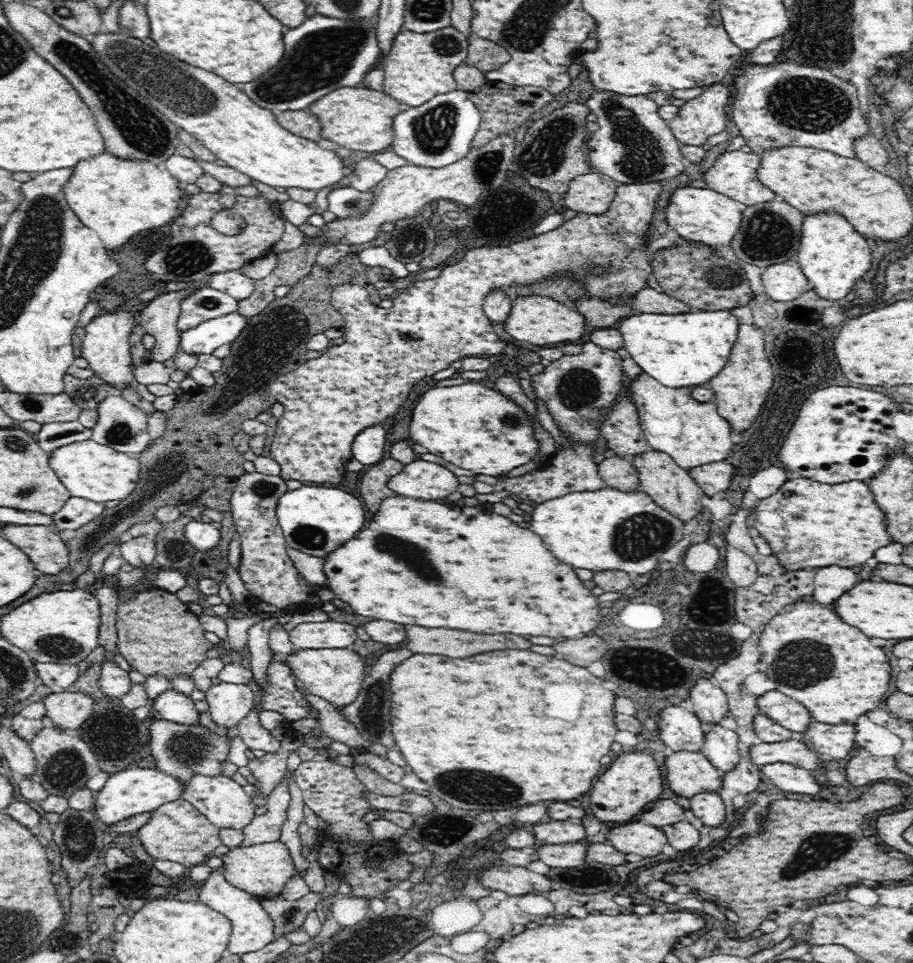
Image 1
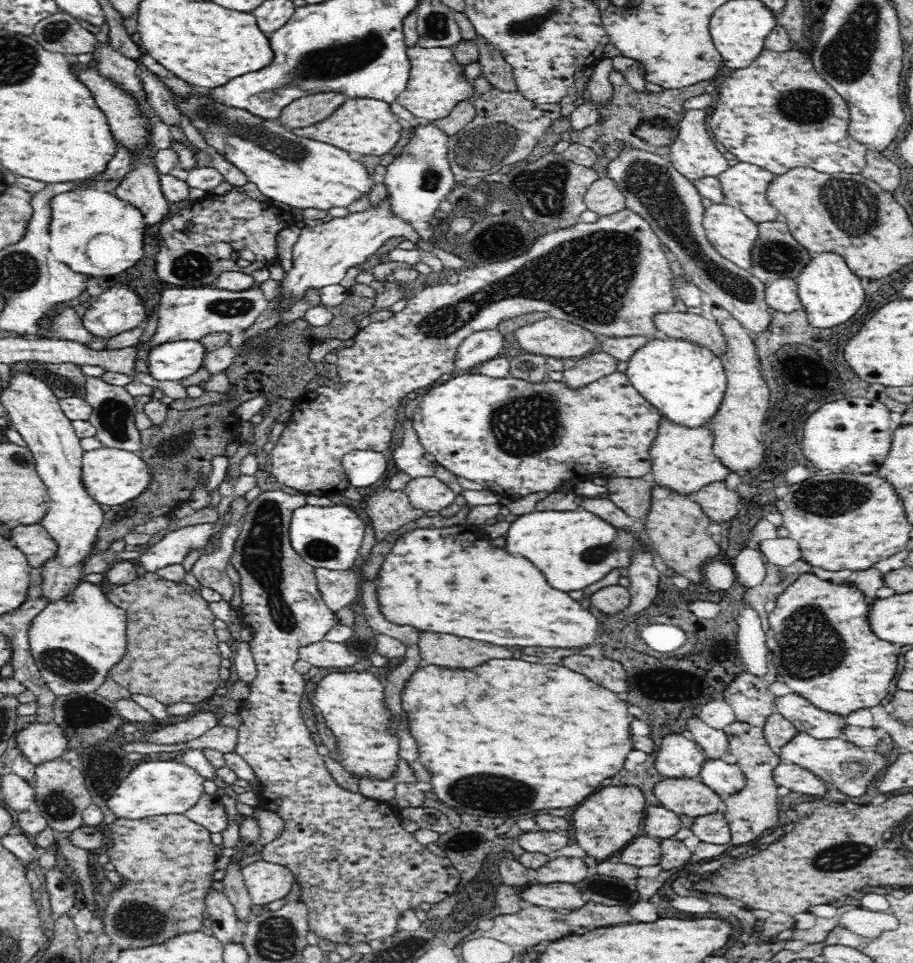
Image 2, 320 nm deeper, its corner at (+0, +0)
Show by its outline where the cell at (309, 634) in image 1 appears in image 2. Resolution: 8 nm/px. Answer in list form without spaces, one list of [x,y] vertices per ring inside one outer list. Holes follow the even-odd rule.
[[[325,639],[298,648],[299,660],[316,668],[346,668],[357,663],[357,657],[345,643],[334,643]]]

